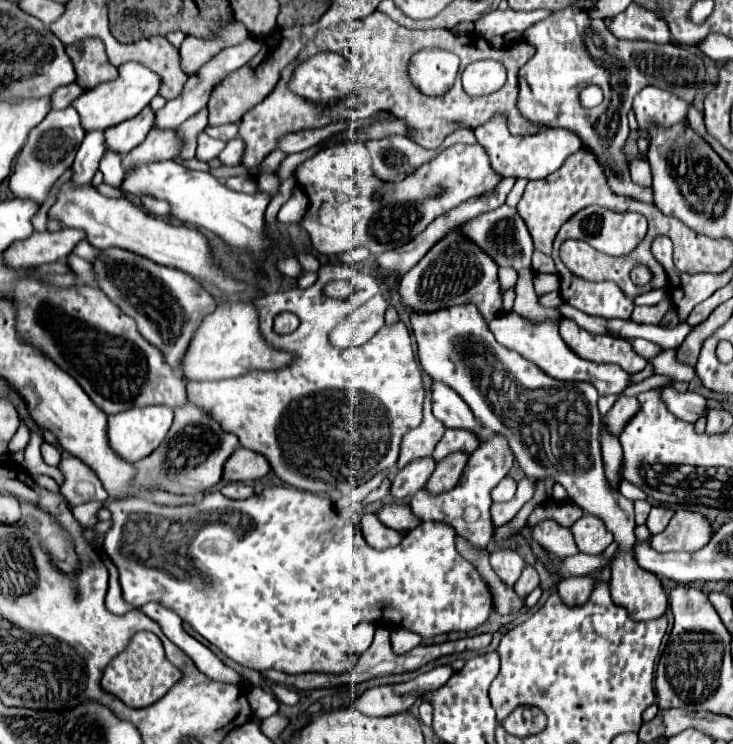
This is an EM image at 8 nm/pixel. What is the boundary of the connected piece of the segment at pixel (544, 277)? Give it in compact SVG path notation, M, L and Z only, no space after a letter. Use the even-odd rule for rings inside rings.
M537 273L534 275L533 285L536 294L542 296L542 294L546 294L546 292L559 290L560 279L559 277L553 277L549 273Z

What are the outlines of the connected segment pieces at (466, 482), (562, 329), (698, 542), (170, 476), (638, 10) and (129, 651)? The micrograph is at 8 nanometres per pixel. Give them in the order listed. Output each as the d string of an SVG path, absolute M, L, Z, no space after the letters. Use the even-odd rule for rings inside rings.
M490 434L490 438L484 440L480 448L470 454L462 478L452 490L434 496L422 488L412 496L410 508L416 518L448 522L450 526L454 526L456 534L462 536L466 542L470 542L476 548L486 548L494 534L494 522L490 518L490 508L492 508L490 494L498 486L498 482L510 472L512 464L514 464L514 452L510 450L508 440L498 434Z
M564 318L560 322L559 333L580 358L592 362L612 362L622 366L630 374L644 370L644 366L648 364L646 360L642 360L642 356L634 352L632 344L625 339L614 336L592 336L570 318Z
M678 510L672 516L672 524L664 532L652 536L650 546L656 552L696 552L710 542L714 530L706 516L700 512Z
M186 400L186 404L174 408L174 424L166 440L150 456L136 462L138 480L142 480L142 484L154 484L172 492L202 494L222 480L224 464L236 446L236 434L222 430L222 426L206 410Z
M632 2L622 14L610 22L614 36L624 40L648 40L656 44L670 42L668 22L654 10L644 8L638 2Z
M136 632L128 646L106 666L102 676L102 688L118 696L126 706L146 708L158 702L182 678L184 674L176 666L168 664L168 660L164 658L160 638L152 632Z

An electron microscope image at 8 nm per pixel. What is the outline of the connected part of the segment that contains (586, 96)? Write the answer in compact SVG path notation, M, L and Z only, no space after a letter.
M586 86L582 90L582 106L584 108L594 108L602 102L602 90L598 86Z

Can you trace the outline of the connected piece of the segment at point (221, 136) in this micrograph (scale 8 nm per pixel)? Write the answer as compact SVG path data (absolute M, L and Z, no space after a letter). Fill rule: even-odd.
M222 124L222 126L206 126L204 132L212 138L218 138L218 140L232 140L238 136L238 124Z

